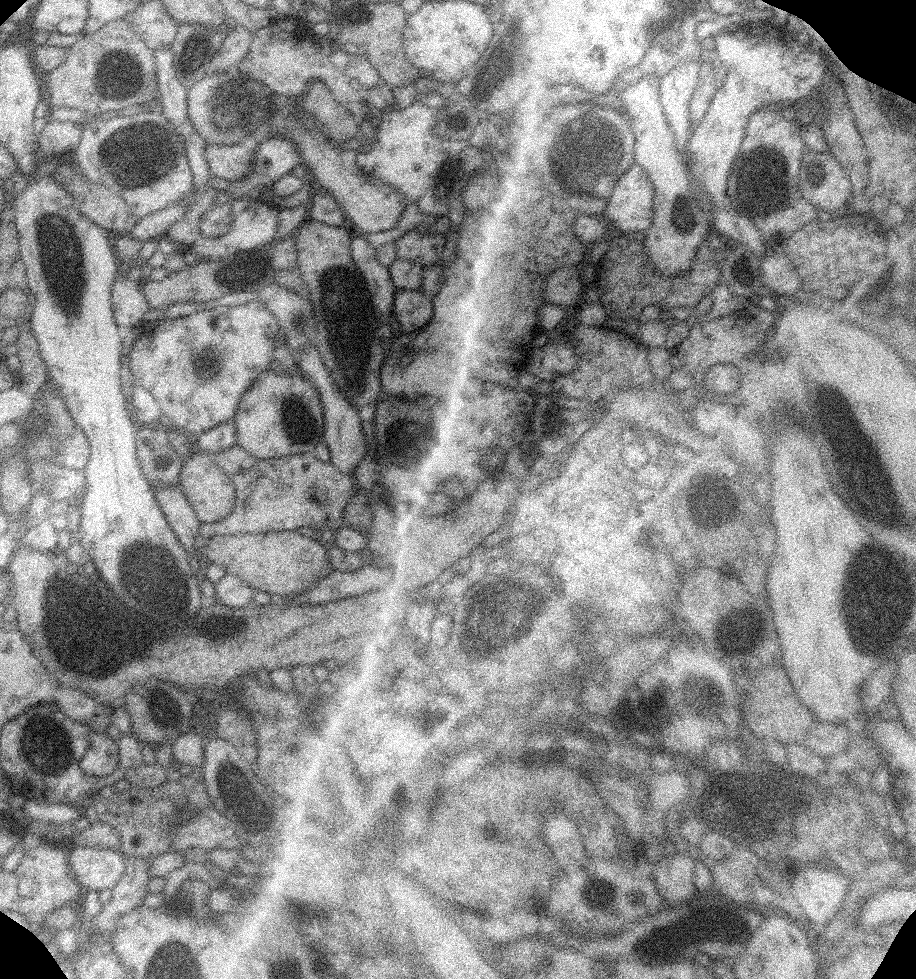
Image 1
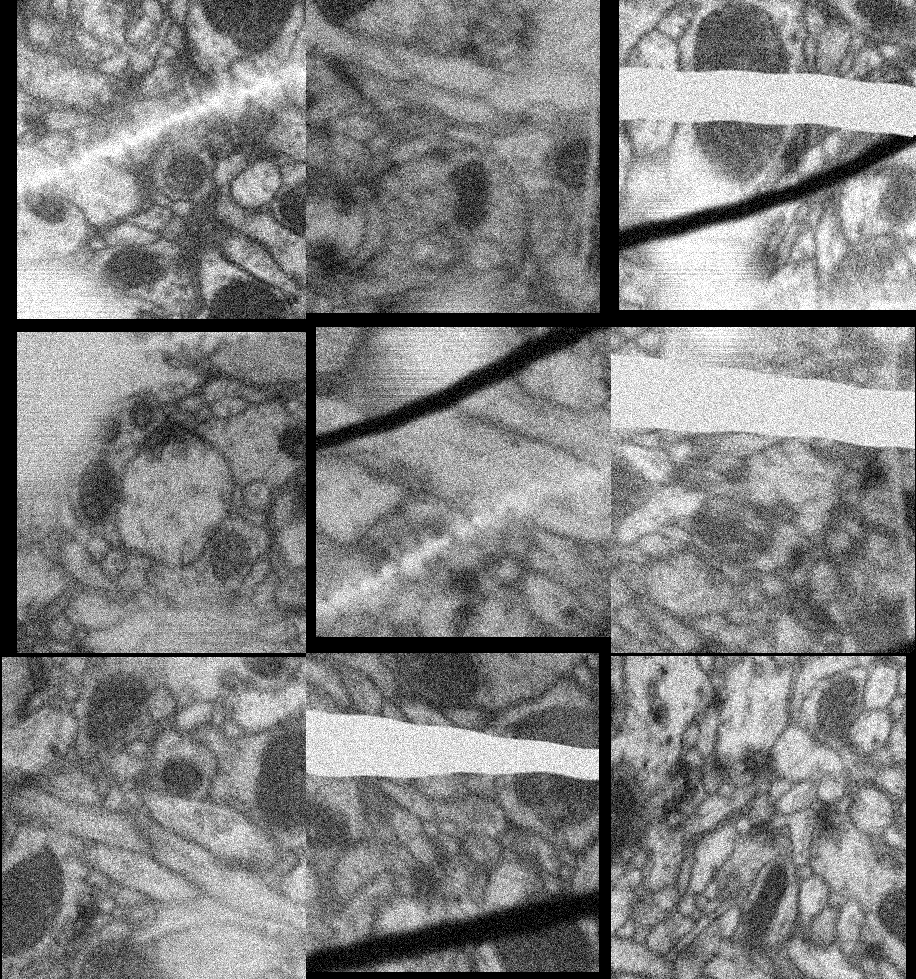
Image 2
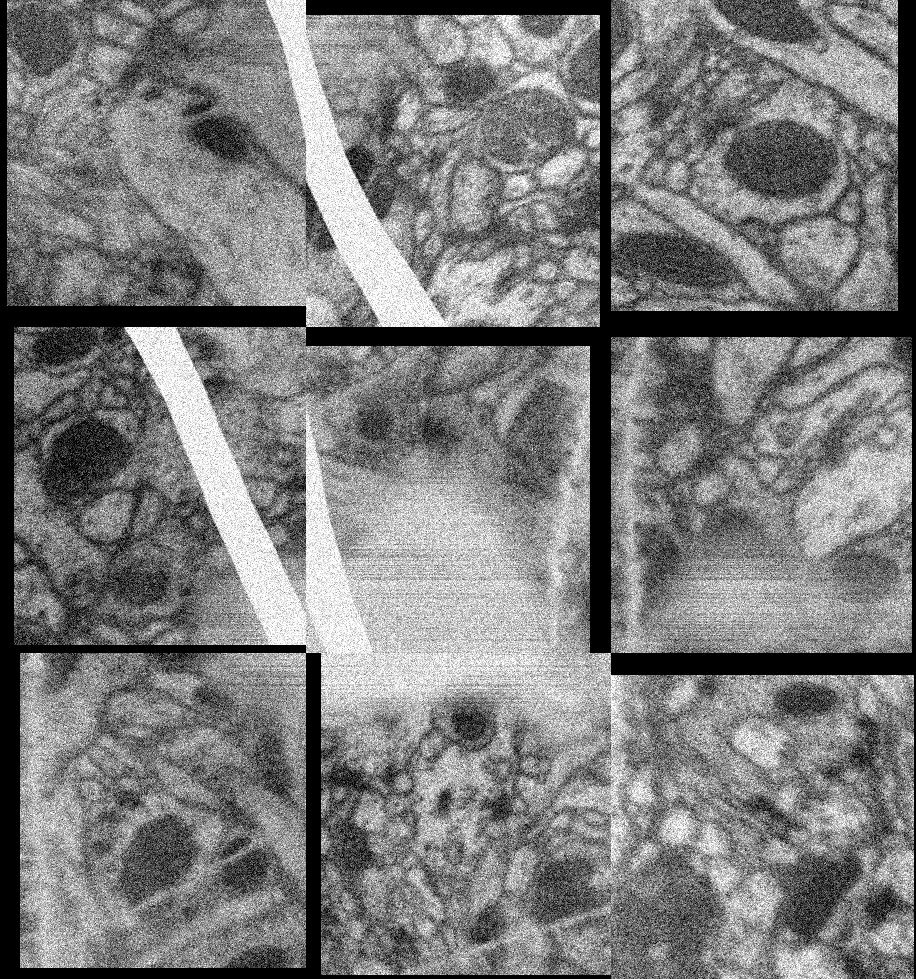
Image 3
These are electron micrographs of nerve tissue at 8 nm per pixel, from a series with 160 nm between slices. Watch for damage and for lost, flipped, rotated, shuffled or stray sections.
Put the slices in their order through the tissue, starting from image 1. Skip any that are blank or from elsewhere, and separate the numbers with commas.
1, 3, 2

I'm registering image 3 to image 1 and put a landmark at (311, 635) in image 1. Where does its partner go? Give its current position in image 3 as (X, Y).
(50, 749)

